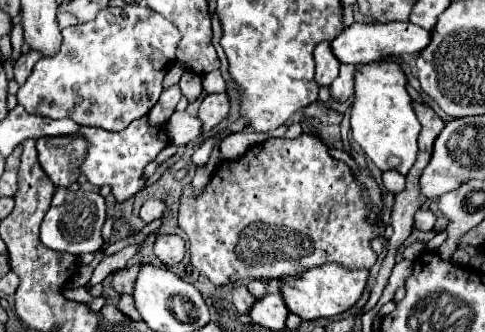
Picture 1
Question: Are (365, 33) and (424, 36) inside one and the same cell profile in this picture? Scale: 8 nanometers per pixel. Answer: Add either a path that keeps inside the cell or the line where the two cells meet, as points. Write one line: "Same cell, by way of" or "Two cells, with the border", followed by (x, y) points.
Same cell, by way of (395, 36)

